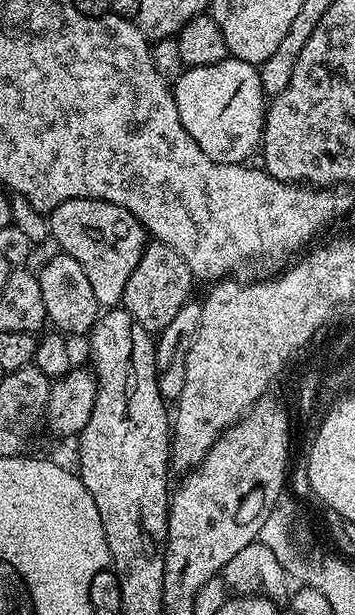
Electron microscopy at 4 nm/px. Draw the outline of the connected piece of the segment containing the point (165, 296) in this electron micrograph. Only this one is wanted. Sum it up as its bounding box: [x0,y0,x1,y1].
[121,240,195,334]

